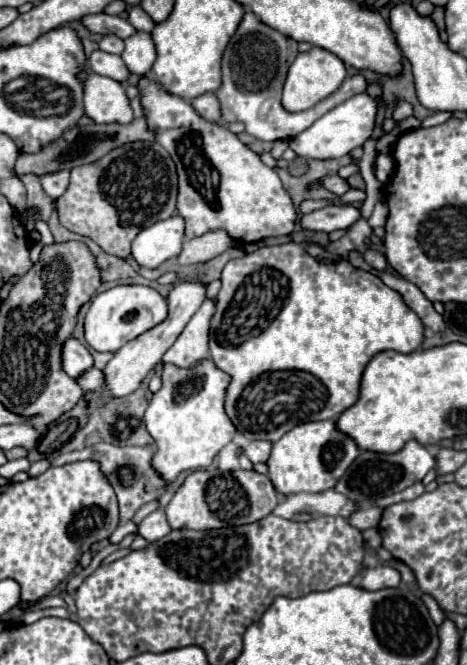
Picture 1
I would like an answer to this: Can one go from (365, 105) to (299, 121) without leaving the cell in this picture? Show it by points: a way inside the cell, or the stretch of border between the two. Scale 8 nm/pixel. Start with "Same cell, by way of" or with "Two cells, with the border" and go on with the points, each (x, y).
Two cells, with the border (289, 141), (300, 134), (300, 132), (310, 128), (318, 118), (321, 118), (326, 112), (338, 106), (338, 104), (342, 104), (348, 98), (366, 91)

